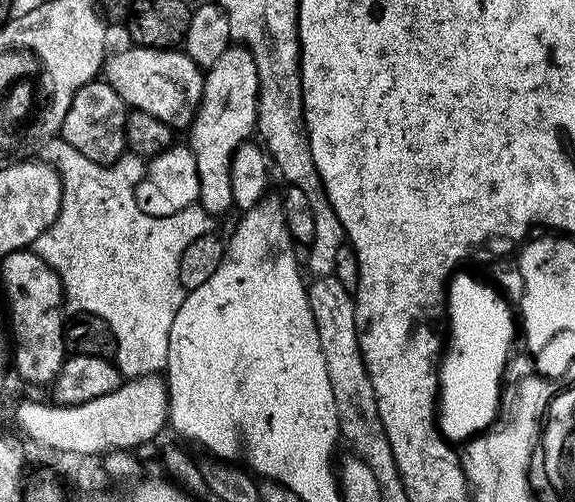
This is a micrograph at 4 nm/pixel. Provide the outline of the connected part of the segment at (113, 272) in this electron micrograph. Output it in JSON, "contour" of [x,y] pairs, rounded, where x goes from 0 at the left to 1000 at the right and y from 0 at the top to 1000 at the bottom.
{"contour":[[[217,301],[191,329],[163,325],[163,317],[150,317],[141,305],[125,305],[122,317],[120,329],[106,327],[101,337],[108,412],[90,450],[63,480],[59,502],[101,548],[117,614],[127,625],[170,627],[191,643],[191,659],[202,671],[198,725],[217,753],[277,745],[292,725],[296,643],[303,643],[323,582],[310,560],[310,516],[344,468],[370,462],[370,426],[346,412],[310,416],[289,434],[249,426],[235,402],[235,376],[252,359],[254,321],[237,305]]]}

